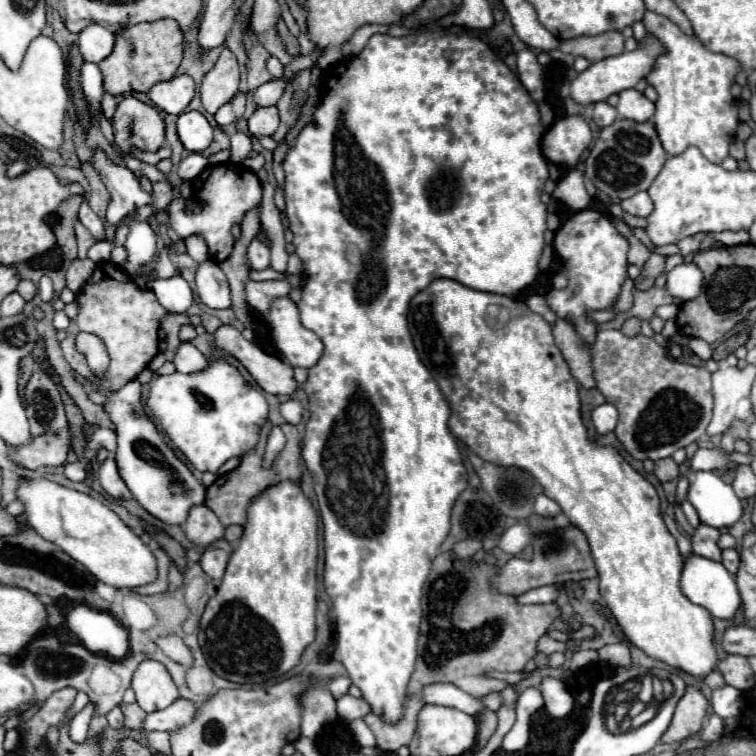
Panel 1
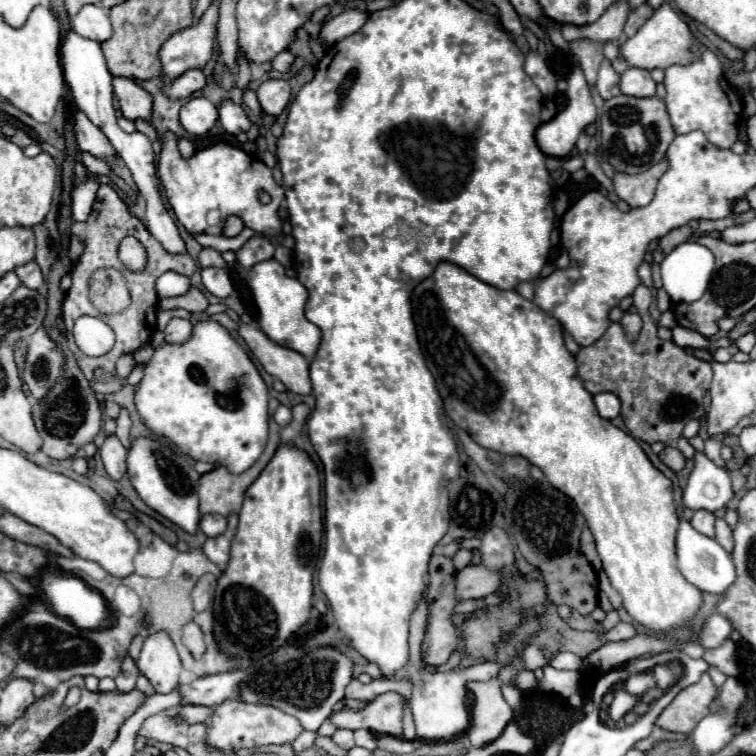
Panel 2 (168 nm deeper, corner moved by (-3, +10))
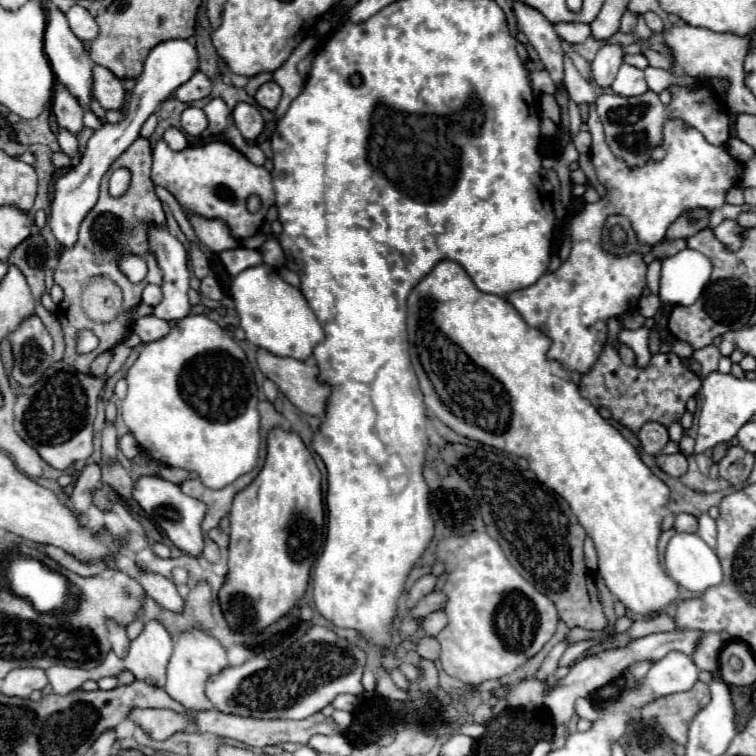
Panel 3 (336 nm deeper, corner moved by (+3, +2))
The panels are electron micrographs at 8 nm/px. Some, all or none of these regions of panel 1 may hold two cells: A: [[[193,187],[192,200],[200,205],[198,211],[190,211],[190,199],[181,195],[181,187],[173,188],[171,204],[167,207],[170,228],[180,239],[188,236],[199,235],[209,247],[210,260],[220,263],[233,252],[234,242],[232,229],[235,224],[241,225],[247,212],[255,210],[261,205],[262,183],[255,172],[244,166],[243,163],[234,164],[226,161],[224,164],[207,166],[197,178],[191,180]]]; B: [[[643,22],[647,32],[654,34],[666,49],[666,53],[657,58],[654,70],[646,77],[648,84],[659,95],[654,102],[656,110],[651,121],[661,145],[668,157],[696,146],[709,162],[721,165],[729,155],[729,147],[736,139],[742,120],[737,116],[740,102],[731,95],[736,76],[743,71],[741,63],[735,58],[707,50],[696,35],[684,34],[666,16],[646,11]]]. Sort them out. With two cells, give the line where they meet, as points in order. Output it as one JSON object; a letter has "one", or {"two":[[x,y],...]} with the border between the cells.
{"A":"one","B":"one"}

